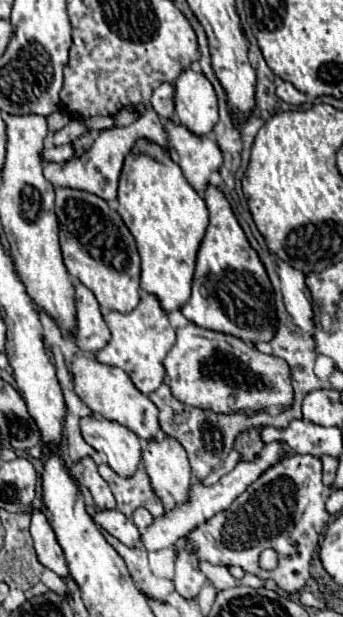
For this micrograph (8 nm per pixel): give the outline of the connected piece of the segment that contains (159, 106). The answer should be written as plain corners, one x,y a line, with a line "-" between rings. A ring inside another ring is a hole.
162,84
152,94
152,108
160,118
174,118
174,88
172,84

